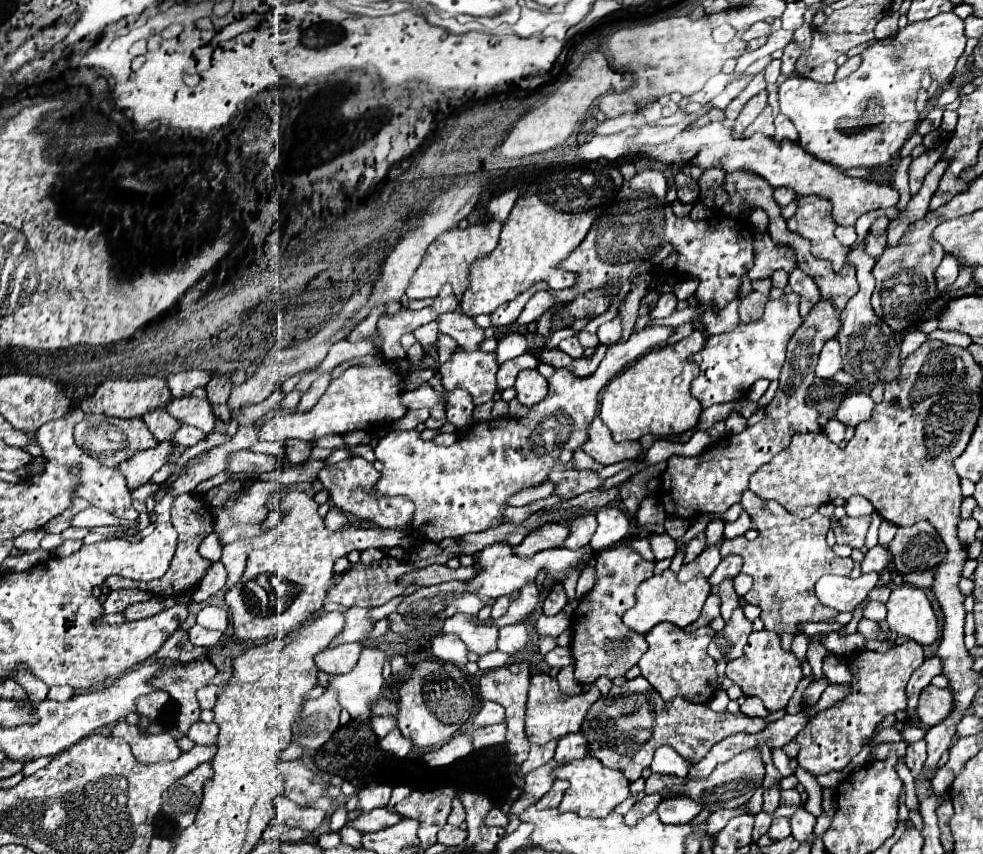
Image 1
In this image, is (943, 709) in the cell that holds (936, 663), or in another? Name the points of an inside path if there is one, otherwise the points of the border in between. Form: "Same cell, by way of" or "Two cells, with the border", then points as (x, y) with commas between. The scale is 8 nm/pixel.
Two cells, with the border (917, 710), (921, 692), (929, 684), (931, 684)

